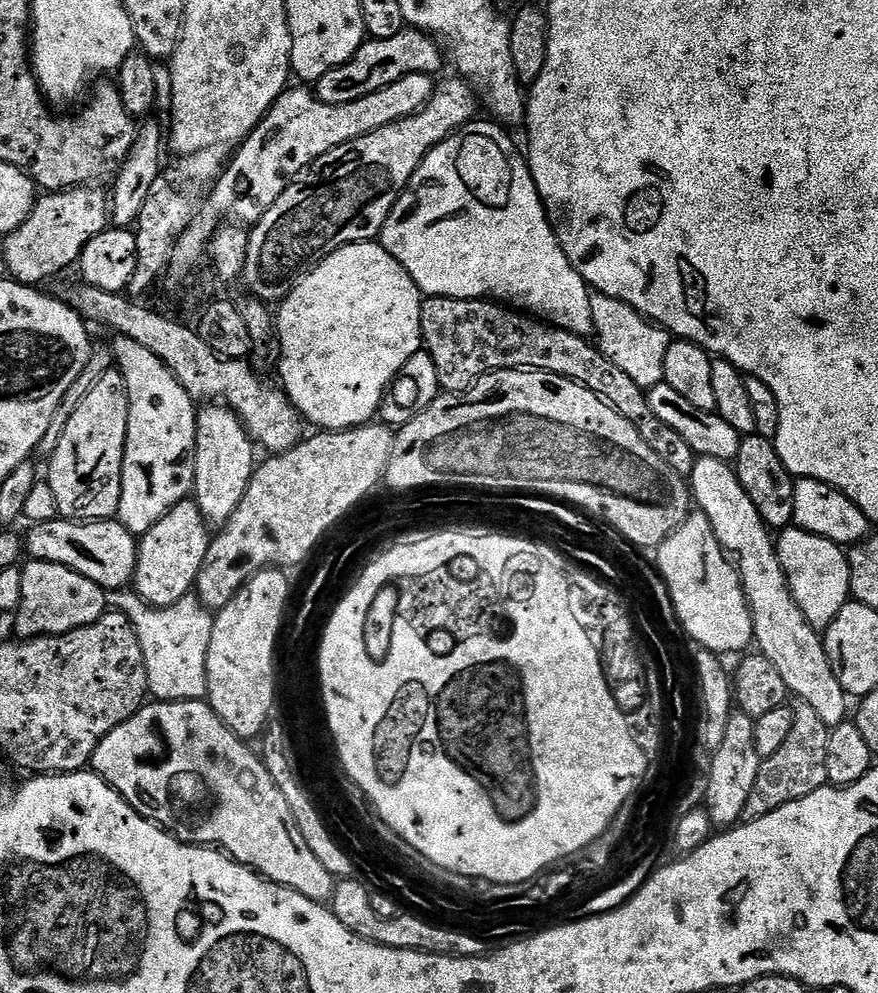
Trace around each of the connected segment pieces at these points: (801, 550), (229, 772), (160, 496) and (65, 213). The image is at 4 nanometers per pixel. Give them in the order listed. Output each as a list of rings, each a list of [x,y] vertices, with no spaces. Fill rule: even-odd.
[[[795,526],[783,529],[776,541],[782,568],[794,578],[792,597],[813,628],[826,630],[851,595],[847,553],[832,541]]]
[[[203,699],[148,702],[145,703],[144,707],[137,710],[130,719],[122,722],[122,726],[110,730],[110,734],[106,734],[106,738],[102,738],[102,742],[98,742],[98,750],[94,750],[90,768],[97,776],[104,777],[104,781],[137,814],[145,816],[147,820],[152,821],[154,824],[160,825],[165,832],[172,833],[177,840],[183,840],[185,844],[191,844],[193,846],[211,846],[231,856],[237,864],[243,864],[245,868],[250,868],[252,871],[260,873],[265,880],[273,884],[281,884],[287,888],[293,888],[293,890],[301,892],[306,898],[310,898],[311,900],[319,900],[321,902],[331,901],[332,892],[336,889],[337,881],[330,874],[330,870],[326,870],[326,866],[322,866],[322,862],[318,862],[318,858],[314,858],[314,850],[310,850],[310,846],[306,846],[306,838],[302,838],[302,830],[298,830],[298,822],[290,810],[290,802],[286,802],[282,790],[278,790],[274,778],[270,778],[268,768],[264,765],[263,759],[257,753],[255,756],[248,748],[251,747],[245,741],[239,740],[224,725],[222,718],[218,718],[218,714],[212,708],[211,704],[205,702]]]
[[[117,335],[114,343],[115,367],[122,374],[128,391],[128,433],[124,443],[124,461],[122,462],[122,494],[118,519],[139,538],[147,534],[178,502],[189,499],[196,483],[196,413],[197,405],[192,396],[186,394],[182,382],[158,358],[134,342],[129,336]]]
[[[81,186],[41,195],[30,218],[3,241],[2,254],[6,258],[8,276],[20,284],[40,286],[43,280],[66,271],[71,264],[73,267],[86,242],[110,226],[110,200],[98,189],[96,186]]]

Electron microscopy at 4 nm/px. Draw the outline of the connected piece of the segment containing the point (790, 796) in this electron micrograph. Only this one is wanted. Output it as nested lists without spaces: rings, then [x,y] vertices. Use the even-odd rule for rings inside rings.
[[[797,703],[794,708],[794,727],[786,743],[770,758],[760,761],[758,778],[754,778],[754,790],[750,790],[750,799],[742,810],[741,821],[757,820],[778,806],[786,806],[786,802],[798,802],[798,798],[806,798],[806,794],[814,794],[814,790],[828,784],[826,774],[826,746],[828,745],[829,728],[810,705]]]

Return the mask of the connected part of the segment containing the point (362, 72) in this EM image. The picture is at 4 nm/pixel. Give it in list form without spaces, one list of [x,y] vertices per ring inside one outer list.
[[[411,26],[394,34],[394,38],[365,39],[348,61],[334,70],[326,70],[326,74],[314,82],[316,97],[327,104],[358,102],[366,94],[374,94],[390,86],[390,82],[398,82],[398,78],[406,78],[410,74],[435,77],[436,71],[444,64],[440,52],[442,53],[441,45],[433,37]]]

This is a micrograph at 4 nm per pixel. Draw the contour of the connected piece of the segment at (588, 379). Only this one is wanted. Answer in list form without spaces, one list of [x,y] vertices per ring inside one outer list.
[[[429,296],[422,306],[422,348],[434,358],[434,366],[438,366],[438,382],[448,394],[464,392],[489,372],[503,368],[523,368],[570,378],[598,394],[618,410],[622,418],[629,420],[638,434],[642,434],[646,446],[657,452],[666,466],[673,468],[679,476],[691,477],[698,459],[696,452],[690,450],[682,434],[670,430],[670,426],[654,414],[645,388],[614,366],[614,362],[610,362],[591,339],[553,328],[535,315],[487,298],[455,300]]]

